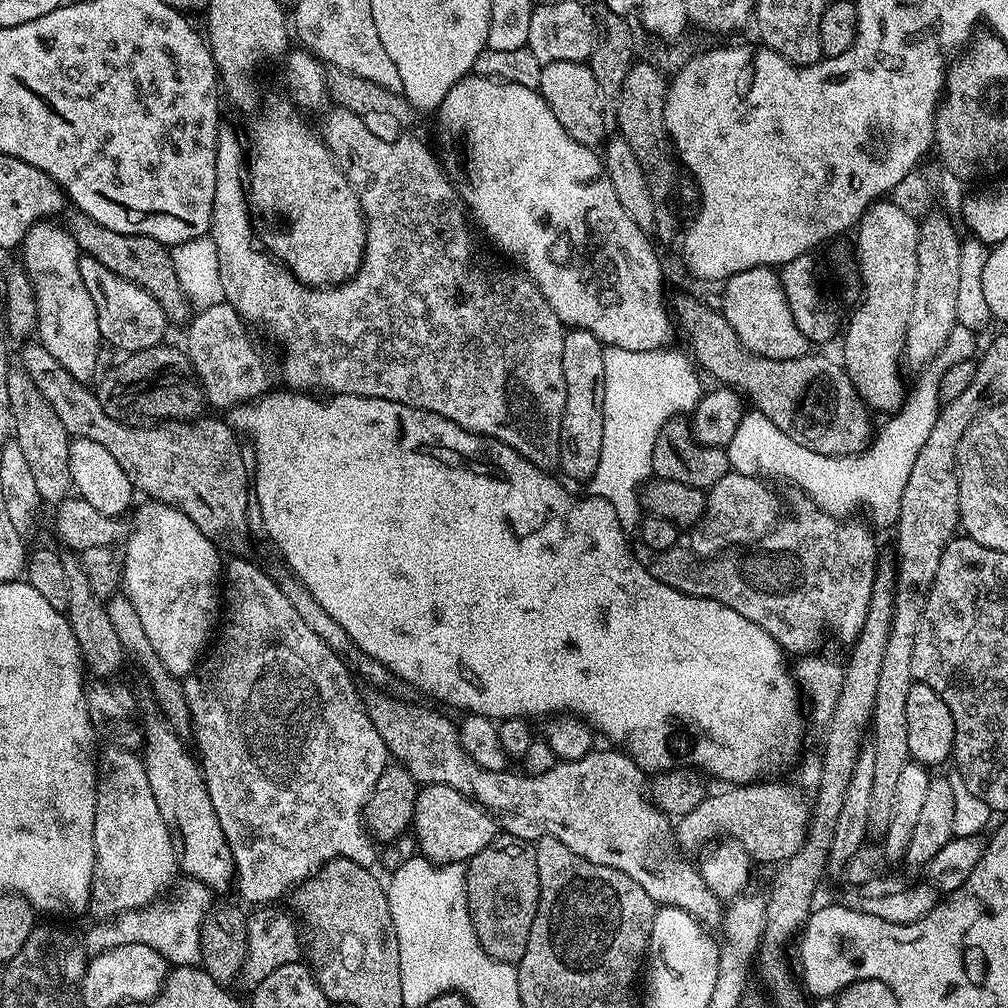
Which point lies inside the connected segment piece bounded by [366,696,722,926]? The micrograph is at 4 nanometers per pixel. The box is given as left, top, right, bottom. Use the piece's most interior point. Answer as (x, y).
(599, 806)

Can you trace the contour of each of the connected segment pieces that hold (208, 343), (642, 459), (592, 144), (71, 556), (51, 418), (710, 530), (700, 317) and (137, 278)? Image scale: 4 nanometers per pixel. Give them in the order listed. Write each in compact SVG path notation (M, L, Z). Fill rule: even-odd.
M223 302L202 309L187 328L188 360L214 407L230 410L237 404L257 399L269 387L268 364L248 333L249 325L234 305Z
M611 346L604 350L606 382L602 454L598 458L598 470L594 470L590 481L590 492L614 506L618 522L626 530L632 530L636 523L636 527L641 523L642 486L649 483L653 475L652 459L657 440L669 421L676 418L671 416L679 412L691 413L702 395L701 373L694 367L693 361L688 359L680 364L685 353L680 350L668 351L655 348L635 352ZM680 368L684 368L684 372L680 372ZM680 376L684 376L684 380L680 380Z
M550 62L544 65L538 91L550 106L550 110L554 112L554 118L562 122L566 134L570 134L574 142L582 142L590 149L595 149L605 143L604 103L606 103L606 97L600 92L598 82L587 63Z
M68 550L62 555L62 566L66 566L66 578L70 585L70 602L66 609L66 615L70 626L74 630L74 638L78 638L78 646L84 653L85 663L89 669L98 672L99 677L112 678L116 671L126 660L126 649L114 631L114 625L110 622L108 605L94 590L94 586L88 577L88 569L84 567L81 557L75 551Z
M9 367L7 389L10 390L14 443L22 446L22 454L26 454L26 462L30 462L30 474L34 474L41 501L45 505L59 506L74 492L70 464L73 437L66 430L62 418L54 412L54 406L46 400L34 378L30 378L24 368Z
M729 470L713 488L707 489L706 519L691 533L696 543L695 551L712 556L722 551L727 544L752 544L762 539L768 531L771 533L777 527L780 500L764 484L767 483L763 479Z
M686 294L678 295L673 304L671 301L670 308L677 323L684 325L688 332L693 352L691 355L695 363L706 374L708 372L718 379L716 381L721 385L735 388L743 395L748 394L753 402L751 405L757 411L766 414L784 434L794 439L794 442L827 456L859 455L867 449L872 436L867 416L869 413L853 386L847 369L837 359L834 361L828 356L815 352L792 359L770 359L764 355L755 355L740 342L737 332L719 309L714 310Z
M76 214L72 221L67 221L66 227L81 253L93 256L98 262L102 262L102 266L114 270L114 274L142 286L142 290L146 290L156 299L158 306L162 306L173 325L183 325L193 315L194 309L178 282L171 251L165 245L149 236L118 234L118 230L106 230L106 226L83 214Z

